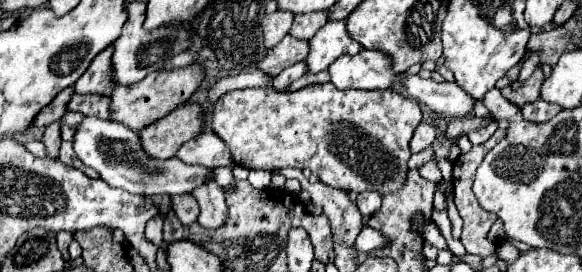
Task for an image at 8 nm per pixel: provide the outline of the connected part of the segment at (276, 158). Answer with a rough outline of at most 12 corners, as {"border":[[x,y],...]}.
{"border":[[398,92],[224,94],[210,128],[250,170],[394,192],[420,106]]}

